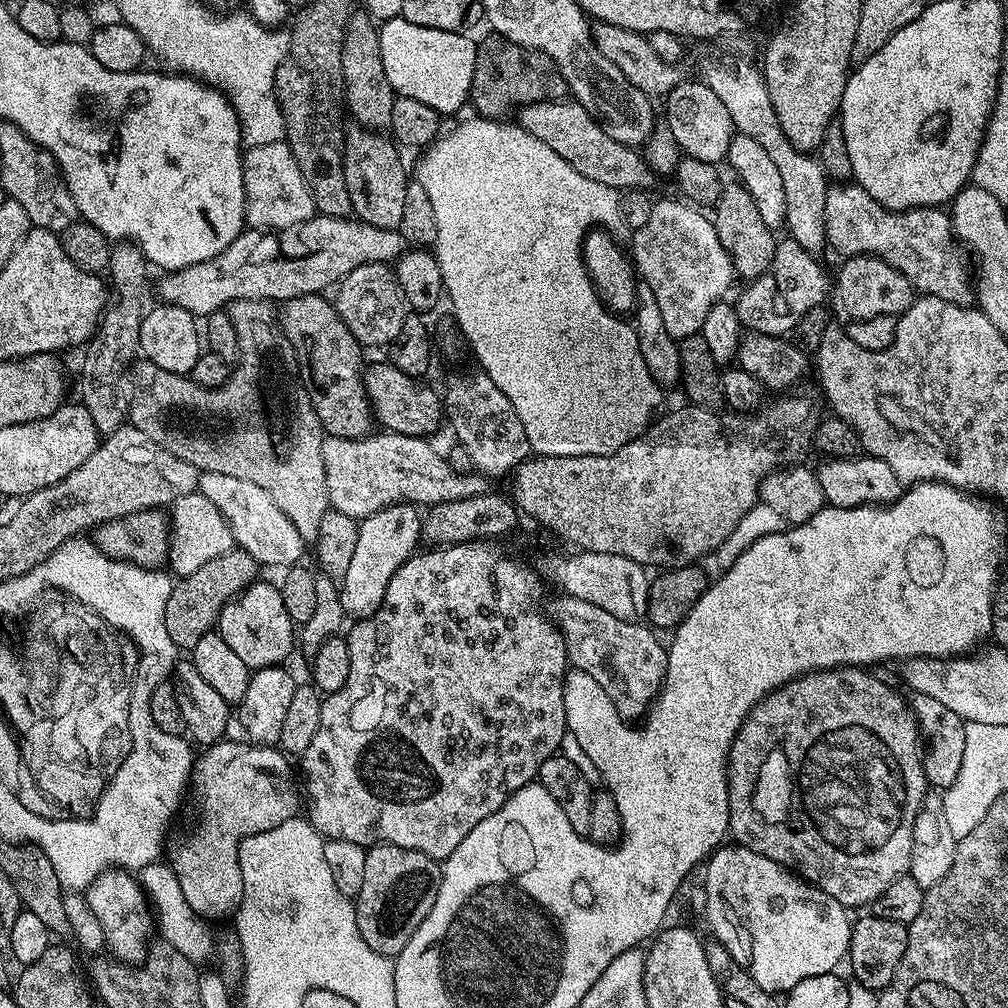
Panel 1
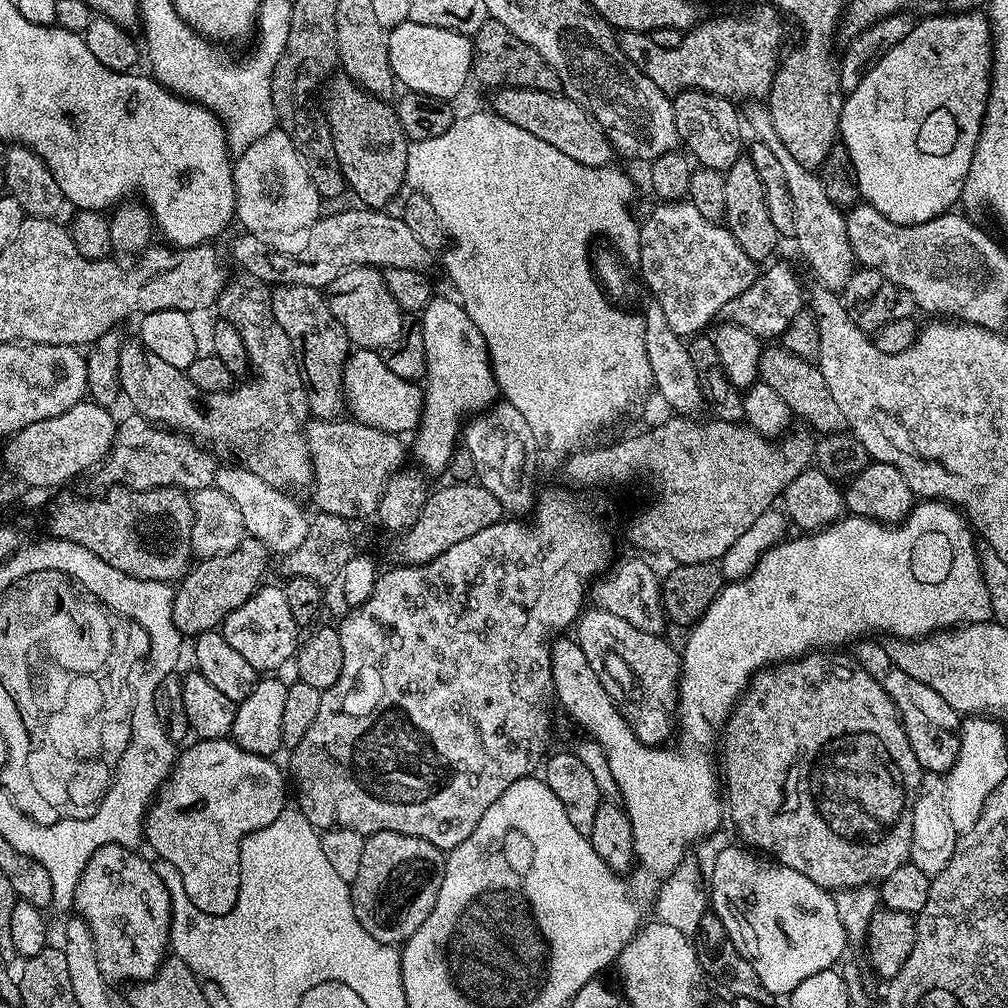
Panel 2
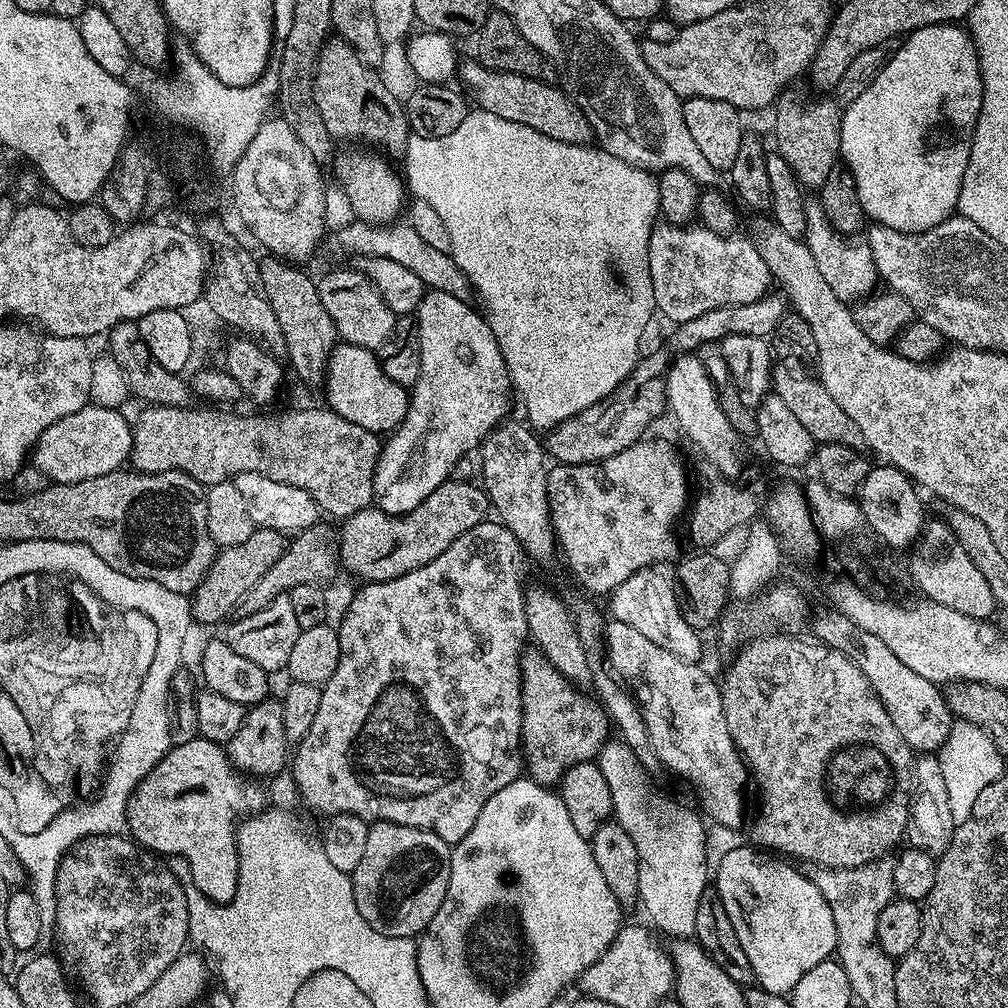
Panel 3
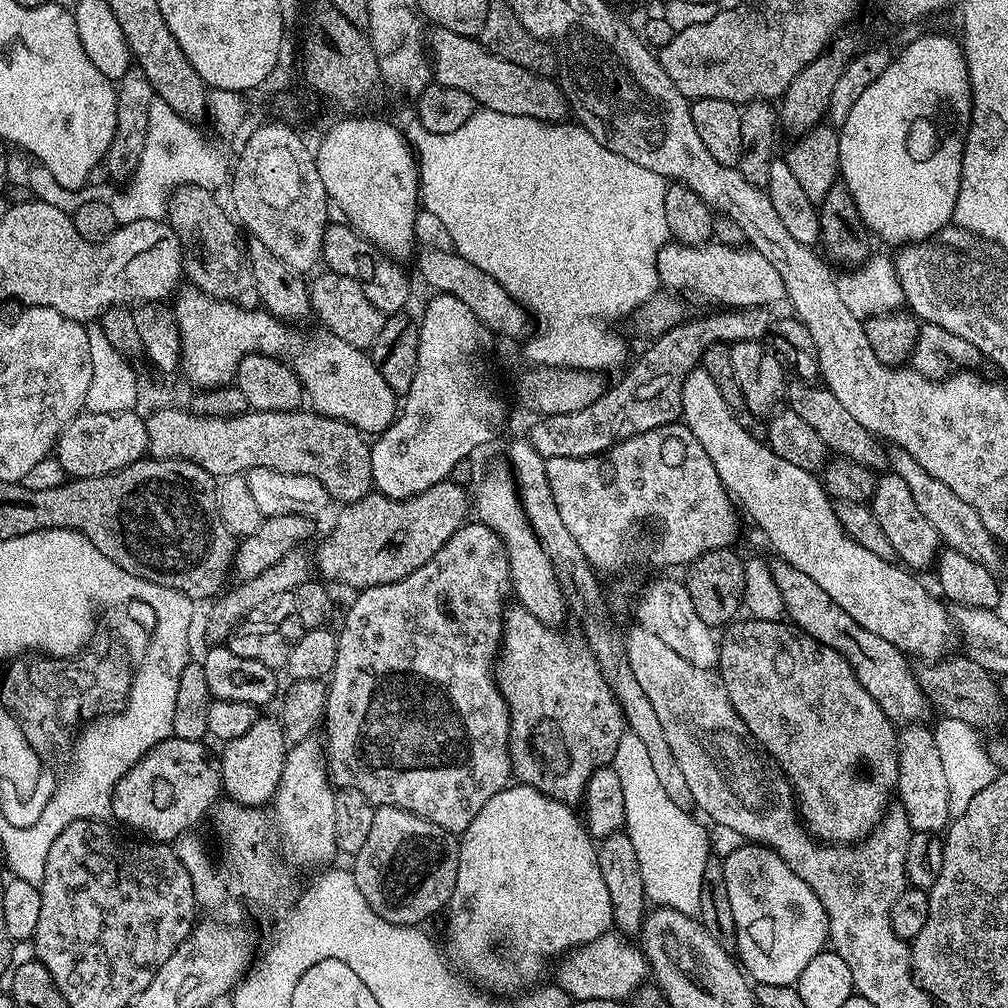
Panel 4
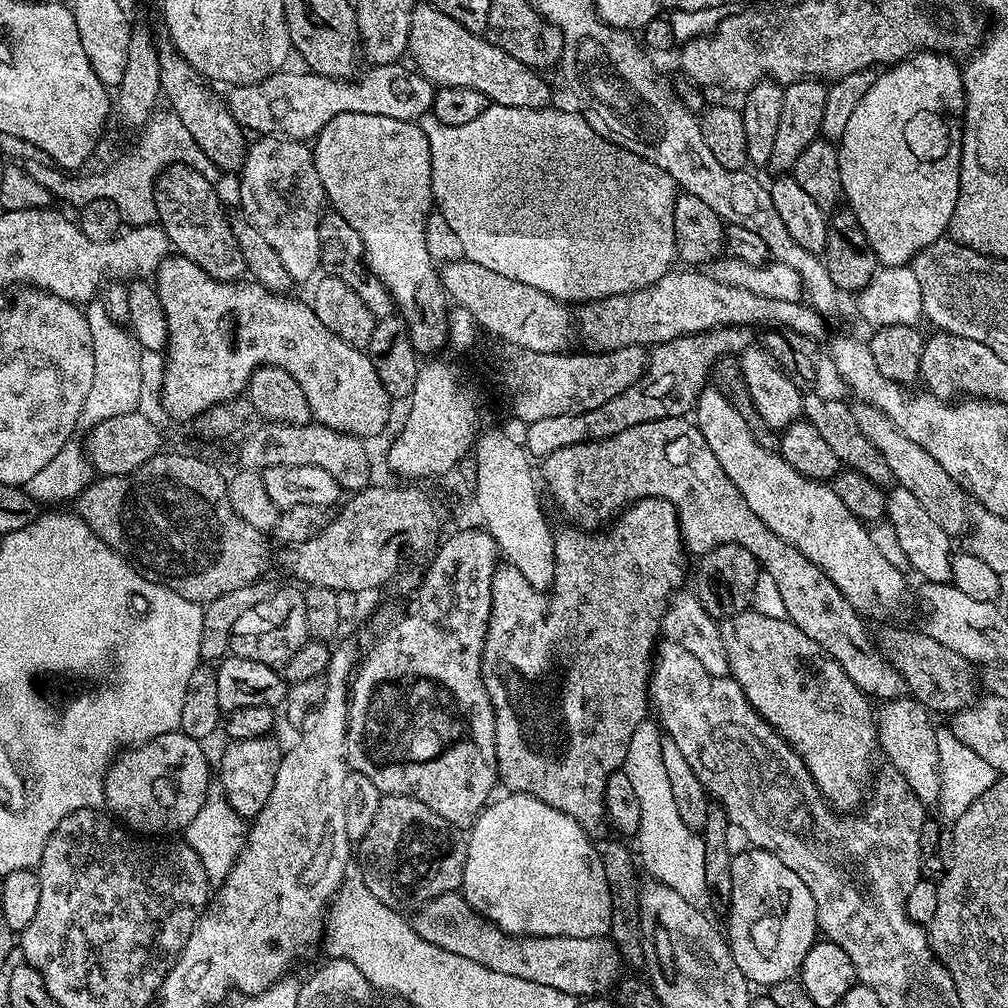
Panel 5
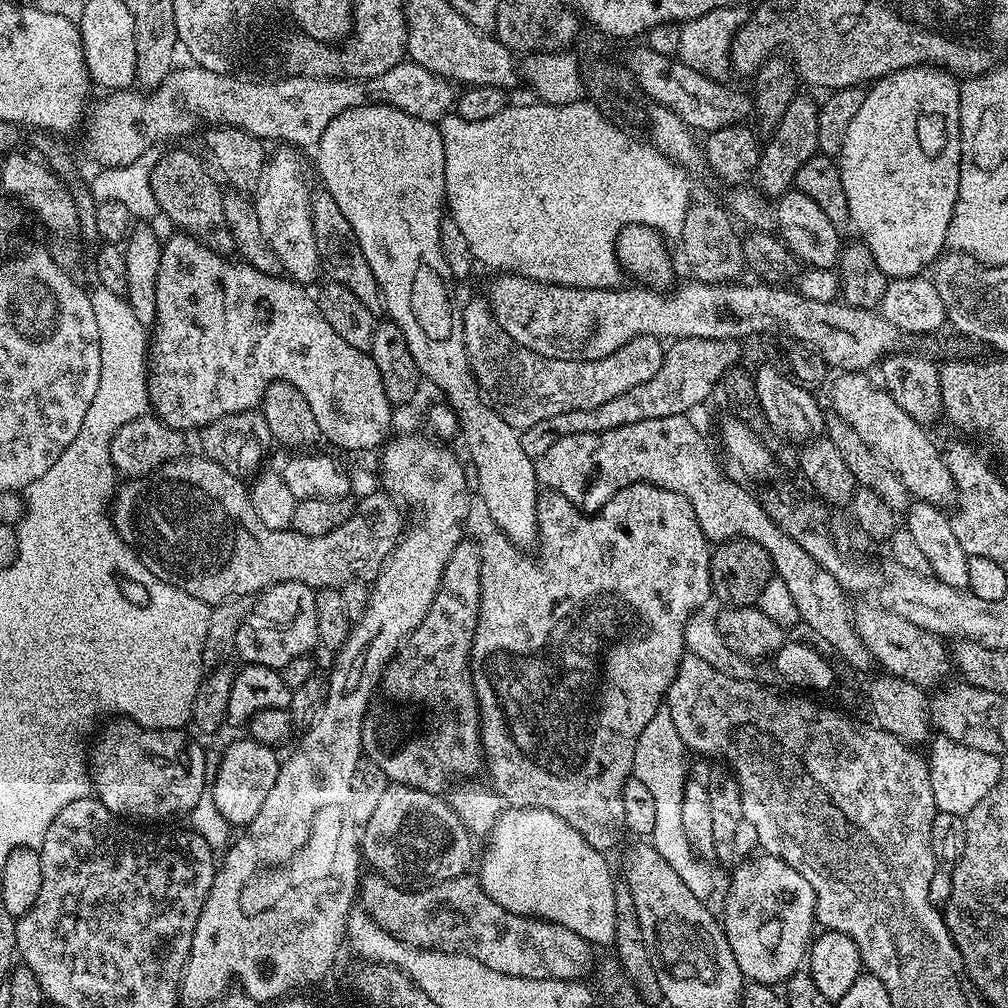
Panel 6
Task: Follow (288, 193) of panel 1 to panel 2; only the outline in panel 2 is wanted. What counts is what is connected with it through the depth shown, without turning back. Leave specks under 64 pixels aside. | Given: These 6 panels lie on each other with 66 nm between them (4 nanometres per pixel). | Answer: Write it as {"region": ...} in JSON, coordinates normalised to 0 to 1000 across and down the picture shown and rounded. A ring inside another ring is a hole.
{"region":[[[271,129],[241,147],[230,164],[230,180],[234,193],[233,217],[236,222],[238,218],[243,231],[255,236],[301,231],[319,213],[317,190],[308,181],[308,173],[304,173],[292,141],[281,129]]]}

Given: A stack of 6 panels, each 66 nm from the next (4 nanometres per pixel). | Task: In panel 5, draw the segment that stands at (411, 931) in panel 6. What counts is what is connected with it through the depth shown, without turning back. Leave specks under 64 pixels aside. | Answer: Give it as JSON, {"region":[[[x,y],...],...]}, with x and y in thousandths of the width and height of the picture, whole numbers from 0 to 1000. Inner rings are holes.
{"region":[[[455,884],[443,885],[435,891],[418,897],[412,906],[413,913],[408,914],[409,922],[414,930],[438,942],[446,942],[458,950],[466,950],[488,964],[502,966],[510,970],[522,970],[526,974],[538,974],[538,978],[550,978],[550,982],[558,982],[572,990],[591,990],[599,983],[606,981],[616,971],[617,953],[615,943],[606,932],[597,929],[585,931],[569,931],[568,929],[505,929],[496,924],[491,917],[477,909],[471,901],[464,898]]]}

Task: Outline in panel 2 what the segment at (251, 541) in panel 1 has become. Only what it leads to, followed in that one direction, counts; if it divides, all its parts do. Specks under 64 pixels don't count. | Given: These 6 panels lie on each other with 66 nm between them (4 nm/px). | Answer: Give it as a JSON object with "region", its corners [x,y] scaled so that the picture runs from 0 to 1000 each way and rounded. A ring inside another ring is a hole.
{"region":[[[237,462],[229,463],[215,463],[212,483],[220,486],[220,490],[224,490],[228,494],[228,498],[232,498],[232,502],[236,502],[236,506],[240,506],[243,529],[251,536],[259,536],[270,550],[296,546],[296,542],[300,542],[306,529],[307,509],[302,509],[298,505],[297,498],[289,496],[286,493],[289,491],[283,485],[273,484],[260,478],[260,474],[256,474],[256,470],[252,470],[248,466]]]}

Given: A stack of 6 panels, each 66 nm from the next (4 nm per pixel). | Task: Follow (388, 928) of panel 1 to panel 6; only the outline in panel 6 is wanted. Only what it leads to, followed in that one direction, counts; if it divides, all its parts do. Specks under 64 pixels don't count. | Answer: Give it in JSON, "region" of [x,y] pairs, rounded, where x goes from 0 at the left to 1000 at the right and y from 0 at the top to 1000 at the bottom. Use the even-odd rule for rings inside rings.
{"region":[[[386,777],[379,784],[379,790],[375,800],[372,801],[371,808],[360,814],[355,836],[364,860],[365,857],[369,860],[366,862],[372,863],[391,879],[409,883],[414,879],[438,877],[439,873],[461,868],[467,862],[464,860],[468,857],[470,833],[439,789],[408,782],[402,778]]]}

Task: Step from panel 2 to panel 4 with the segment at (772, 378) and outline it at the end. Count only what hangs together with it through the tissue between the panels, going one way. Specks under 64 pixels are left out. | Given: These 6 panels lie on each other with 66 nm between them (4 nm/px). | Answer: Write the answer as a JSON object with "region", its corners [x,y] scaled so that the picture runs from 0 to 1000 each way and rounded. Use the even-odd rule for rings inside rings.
{"region":[[[806,379],[783,380],[780,385],[780,401],[785,409],[792,411],[792,415],[798,416],[807,427],[812,427],[812,435],[815,435],[822,449],[855,458],[855,462],[870,470],[876,469],[882,463],[882,445],[839,408],[839,403],[835,403],[835,399],[827,395],[820,383],[811,383]]]}

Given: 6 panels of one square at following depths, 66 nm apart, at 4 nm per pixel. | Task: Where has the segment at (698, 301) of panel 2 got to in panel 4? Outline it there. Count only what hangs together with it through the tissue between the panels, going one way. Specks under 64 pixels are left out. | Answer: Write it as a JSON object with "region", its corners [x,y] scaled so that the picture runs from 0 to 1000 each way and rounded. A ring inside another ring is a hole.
{"region":[[[664,240],[655,249],[652,258],[653,276],[663,288],[676,286],[679,290],[688,290],[690,294],[699,294],[707,298],[710,304],[732,306],[761,307],[762,302],[770,302],[779,297],[776,272],[756,256],[748,247],[741,244],[725,246],[719,242],[703,240],[701,242],[672,242]]]}

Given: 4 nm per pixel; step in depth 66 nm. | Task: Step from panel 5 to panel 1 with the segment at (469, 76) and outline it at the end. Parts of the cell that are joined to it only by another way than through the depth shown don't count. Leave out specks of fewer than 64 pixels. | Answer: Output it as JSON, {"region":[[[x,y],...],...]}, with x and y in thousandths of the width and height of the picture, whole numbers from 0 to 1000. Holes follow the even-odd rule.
{"region":[[[567,97],[555,99],[530,99],[515,108],[514,122],[521,127],[534,141],[542,141],[554,157],[565,161],[573,173],[591,181],[597,181],[603,187],[618,188],[631,187],[645,175],[639,156],[628,144],[609,141],[602,127]]]}

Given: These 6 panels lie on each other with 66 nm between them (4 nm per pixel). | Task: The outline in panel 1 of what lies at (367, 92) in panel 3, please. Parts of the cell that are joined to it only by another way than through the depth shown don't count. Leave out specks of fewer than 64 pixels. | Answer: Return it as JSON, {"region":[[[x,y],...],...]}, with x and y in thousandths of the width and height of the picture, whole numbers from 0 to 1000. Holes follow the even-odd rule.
{"region":[[[350,126],[344,128],[341,137],[341,172],[352,217],[376,226],[396,227],[403,185],[407,182],[406,168],[404,171],[397,160],[398,148],[384,134],[363,133],[360,126]]]}

